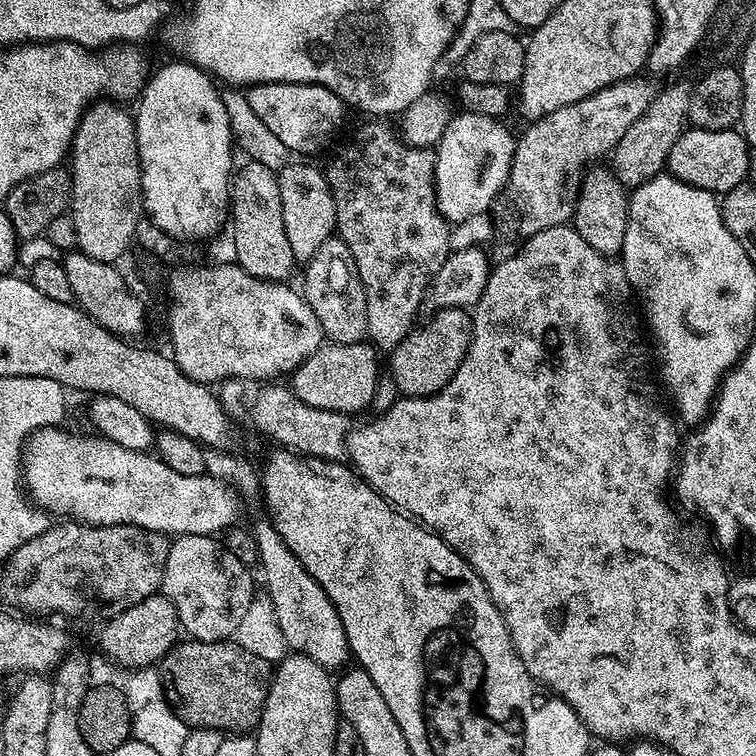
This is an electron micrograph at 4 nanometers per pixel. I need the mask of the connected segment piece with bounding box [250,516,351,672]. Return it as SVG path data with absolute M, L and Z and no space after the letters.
M261 516L254 526L251 525L250 531L257 542L259 565L264 570L263 583L273 602L277 622L289 649L295 653L306 654L330 672L343 669L351 652L345 627L342 626L337 608L330 602L329 596L314 582L313 576L306 571L297 556L282 542L269 518Z

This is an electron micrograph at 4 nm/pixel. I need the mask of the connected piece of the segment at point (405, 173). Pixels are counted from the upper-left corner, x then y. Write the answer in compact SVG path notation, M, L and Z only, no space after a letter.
M368 123L372 124L329 162L326 175L334 198L338 238L350 250L366 294L367 339L384 353L407 341L432 279L453 249L450 225L436 208L432 185L435 151L411 148L384 125L387 123Z

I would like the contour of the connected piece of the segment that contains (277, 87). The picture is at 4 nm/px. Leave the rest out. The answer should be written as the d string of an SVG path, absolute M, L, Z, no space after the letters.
M258 83L246 91L247 102L259 119L291 153L312 154L324 145L341 126L347 105L328 87L300 83Z

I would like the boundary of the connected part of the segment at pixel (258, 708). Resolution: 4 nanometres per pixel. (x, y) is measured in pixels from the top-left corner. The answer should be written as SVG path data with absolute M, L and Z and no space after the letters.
M191 638L181 639L164 655L158 664L163 691L178 718L189 729L215 728L223 734L248 734L257 727L267 698L269 677L273 675L273 665L257 654L250 654L231 639L220 641L200 641Z

